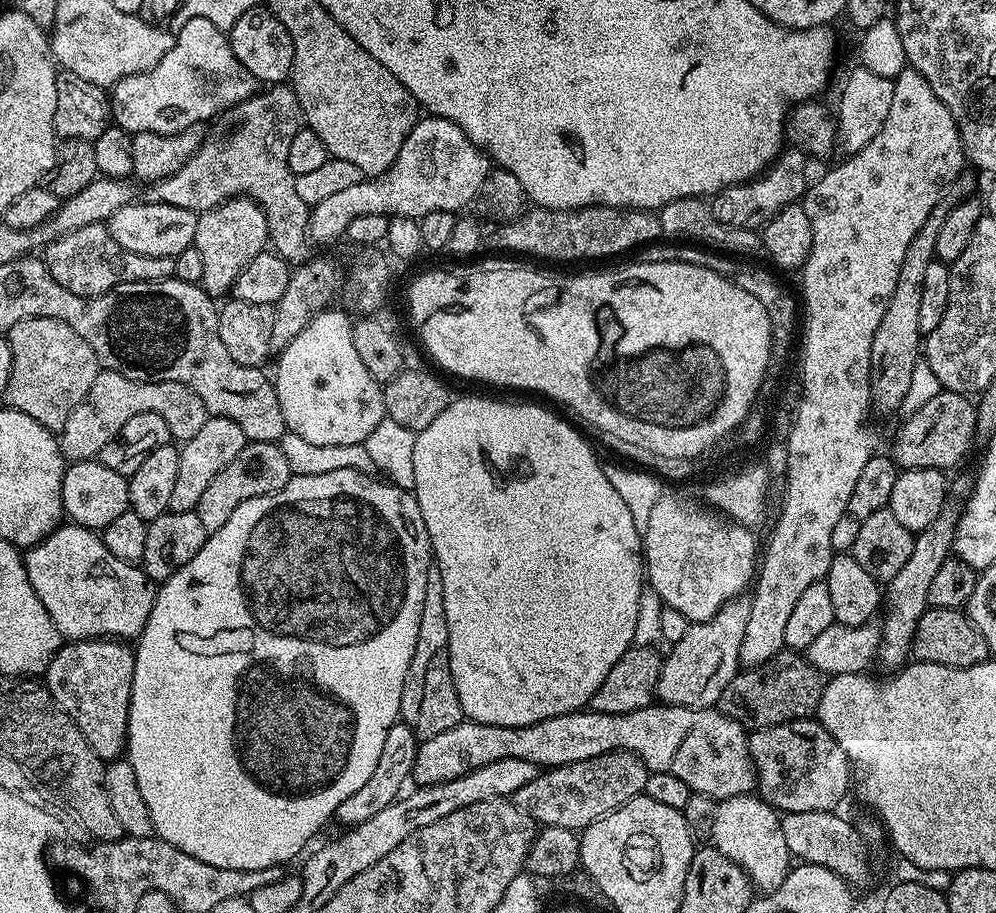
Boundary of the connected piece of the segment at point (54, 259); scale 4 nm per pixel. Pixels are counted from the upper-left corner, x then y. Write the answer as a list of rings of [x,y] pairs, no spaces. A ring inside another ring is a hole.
[[[104,222],[78,226],[78,230],[70,230],[55,240],[47,241],[42,259],[58,286],[66,286],[70,294],[87,297],[101,296],[103,292],[126,282],[171,280],[176,274],[173,257],[134,254],[134,250],[118,246]]]

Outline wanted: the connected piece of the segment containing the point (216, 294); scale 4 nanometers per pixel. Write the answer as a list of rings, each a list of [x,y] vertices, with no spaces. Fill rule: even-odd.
[[[234,196],[218,206],[199,213],[196,217],[196,242],[198,254],[202,254],[202,278],[200,284],[213,298],[227,297],[242,270],[246,270],[255,256],[269,247],[266,214],[258,204],[246,196]]]

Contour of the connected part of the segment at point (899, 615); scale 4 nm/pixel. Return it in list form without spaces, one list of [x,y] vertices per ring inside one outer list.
[[[960,476],[956,481],[951,481],[950,496],[945,499],[942,510],[926,530],[915,533],[916,541],[914,550],[910,550],[910,558],[906,561],[906,566],[894,574],[892,580],[886,584],[886,603],[882,608],[882,623],[880,624],[880,649],[878,651],[878,660],[885,664],[891,670],[899,670],[905,667],[912,651],[912,639],[914,630],[918,626],[918,618],[928,607],[928,595],[930,594],[930,581],[938,575],[938,569],[942,562],[946,562],[954,552],[954,543],[956,539],[956,523],[960,517],[961,502],[968,499],[968,494],[972,490],[974,483],[973,477]]]

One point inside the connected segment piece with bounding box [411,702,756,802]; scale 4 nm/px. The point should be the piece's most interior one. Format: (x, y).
(710, 753)

